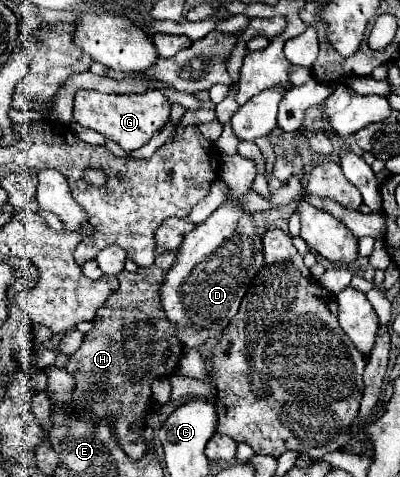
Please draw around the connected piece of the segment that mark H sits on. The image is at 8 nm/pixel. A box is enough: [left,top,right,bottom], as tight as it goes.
[67,251,183,459]

